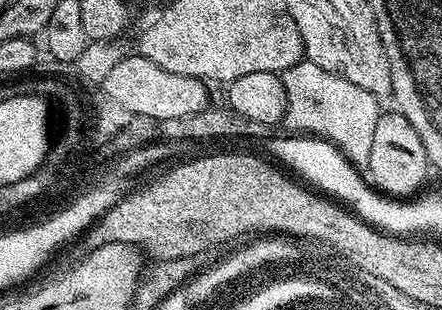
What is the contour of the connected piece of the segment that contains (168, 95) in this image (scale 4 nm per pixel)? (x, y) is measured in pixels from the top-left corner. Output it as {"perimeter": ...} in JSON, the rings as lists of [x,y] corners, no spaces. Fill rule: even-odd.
{"perimeter":[[[130,53],[113,66],[100,86],[100,91],[112,101],[120,102],[124,109],[142,114],[155,121],[170,118],[189,119],[207,110],[210,99],[207,84],[196,77],[180,77],[180,73],[170,73],[141,53]]]}

